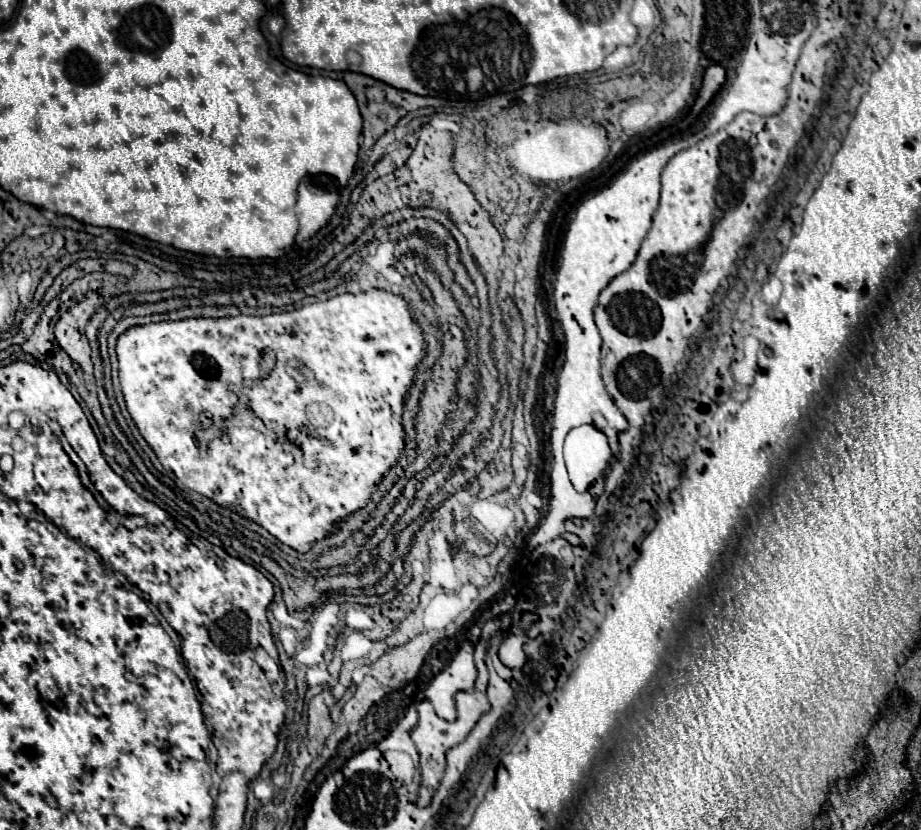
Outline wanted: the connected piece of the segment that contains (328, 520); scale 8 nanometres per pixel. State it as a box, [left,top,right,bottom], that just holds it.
[117,290,427,552]

